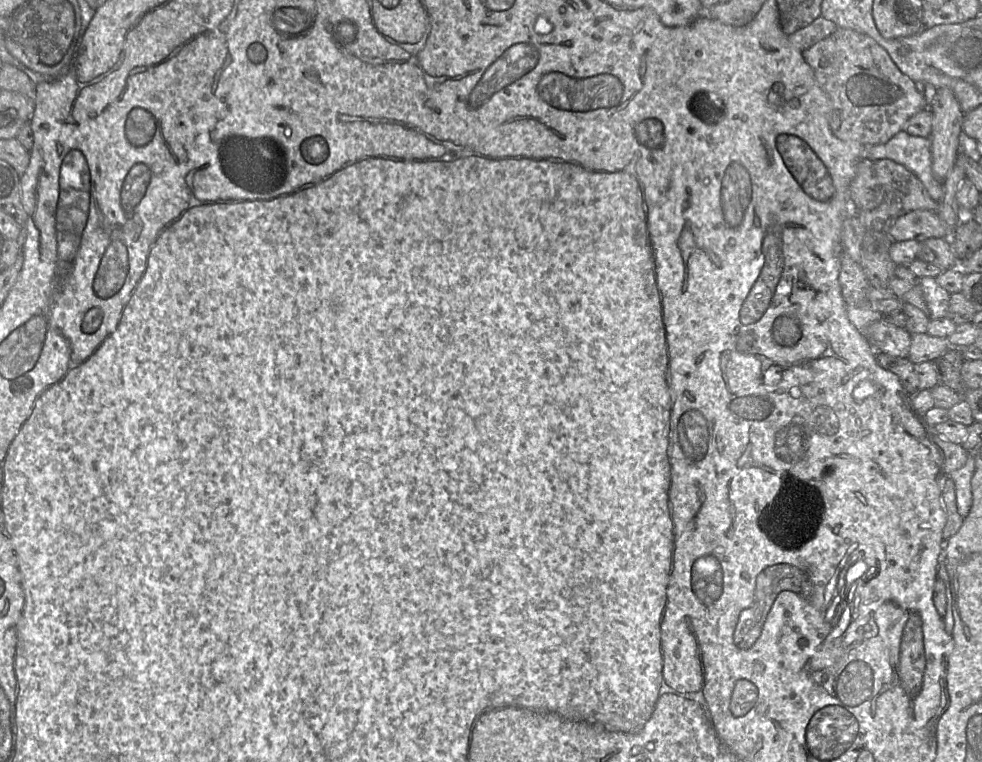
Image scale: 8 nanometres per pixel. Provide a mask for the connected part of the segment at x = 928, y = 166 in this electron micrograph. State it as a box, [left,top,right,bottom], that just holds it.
[866,130,944,203]

